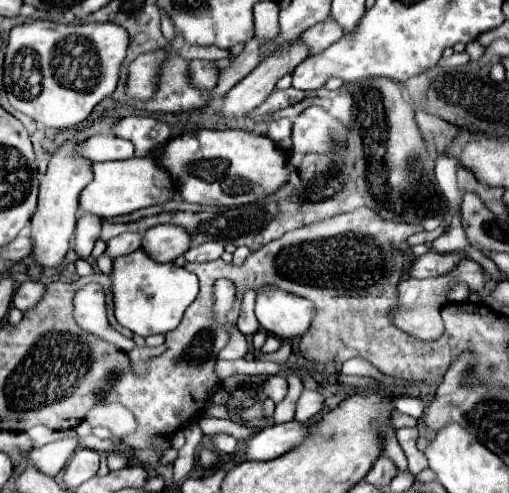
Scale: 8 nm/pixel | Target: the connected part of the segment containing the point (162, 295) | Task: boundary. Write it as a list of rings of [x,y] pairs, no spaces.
[[[143,250],[117,258],[113,262],[111,276],[117,322],[143,338],[175,330],[183,318],[183,312],[199,294],[199,280],[195,274],[175,264],[157,264]]]

